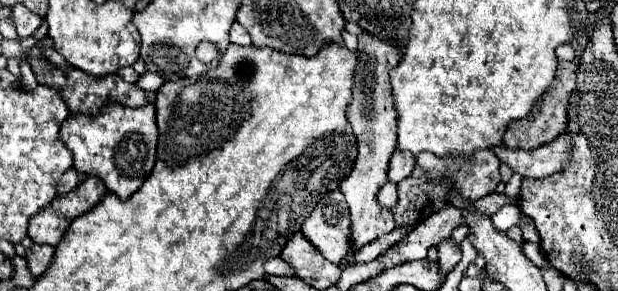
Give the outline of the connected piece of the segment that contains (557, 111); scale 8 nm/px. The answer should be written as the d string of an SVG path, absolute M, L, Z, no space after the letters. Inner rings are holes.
M558 63L558 71L556 71L552 85L538 99L538 103L532 107L532 111L524 119L508 125L506 135L504 135L504 145L510 149L532 149L532 147L538 147L542 143L548 143L548 141L560 137L568 125L566 115L568 115L568 101L570 101L574 83L576 83L576 65L574 63Z

